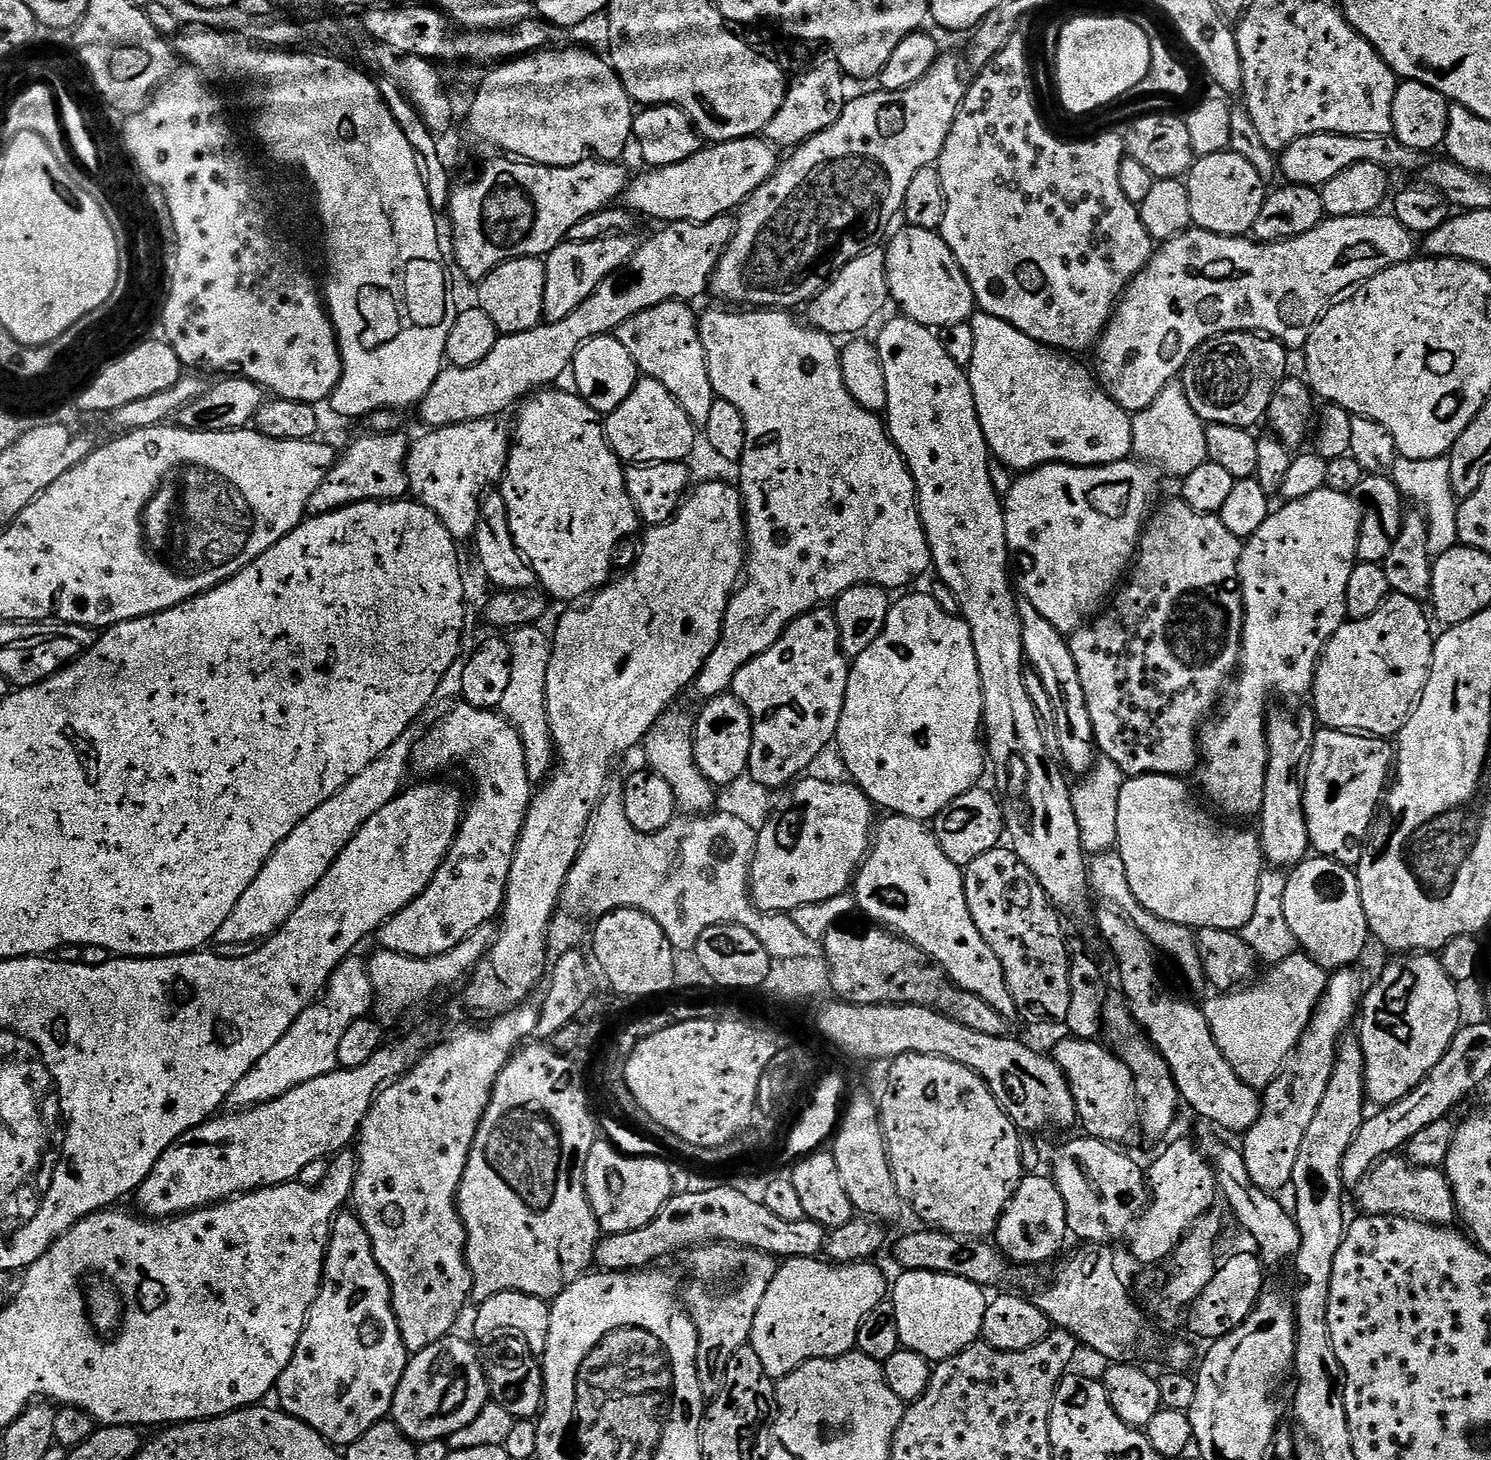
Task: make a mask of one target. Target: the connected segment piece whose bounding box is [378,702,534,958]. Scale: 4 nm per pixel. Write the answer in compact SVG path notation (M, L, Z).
M463 702L449 708L452 709L417 743L414 768L424 775L421 777L432 778L435 772L465 764L476 779L476 797L471 797L465 807L456 840L430 886L380 927L379 947L403 956L430 958L446 954L466 934L501 915L510 866L534 795L534 784L526 770L526 750L515 726L491 708L475 708Z

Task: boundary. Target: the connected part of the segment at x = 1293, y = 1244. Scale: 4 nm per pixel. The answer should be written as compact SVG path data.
M1212 1140L1208 1144L1207 1157L1216 1170L1216 1181L1219 1191L1228 1200L1232 1200L1232 1212L1240 1219L1240 1224L1252 1235L1255 1251L1265 1269L1272 1270L1279 1264L1295 1261L1300 1246L1300 1231L1296 1225L1295 1215L1279 1204L1275 1195L1263 1192L1250 1178L1250 1170L1246 1170L1243 1151L1232 1144L1223 1144L1220 1140Z

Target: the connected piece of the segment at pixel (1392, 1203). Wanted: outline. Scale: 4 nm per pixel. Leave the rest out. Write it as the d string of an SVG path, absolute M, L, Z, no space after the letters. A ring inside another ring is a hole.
M1403 1155L1388 1156L1381 1160L1367 1176L1360 1187L1355 1189L1354 1196L1360 1203L1359 1211L1369 1216L1409 1216L1412 1220L1425 1220L1428 1224L1448 1226L1457 1219L1456 1199L1447 1176L1440 1168L1417 1168Z

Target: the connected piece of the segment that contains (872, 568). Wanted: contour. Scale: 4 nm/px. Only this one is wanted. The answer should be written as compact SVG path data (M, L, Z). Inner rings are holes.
M732 306L712 308L705 316L699 317L700 341L706 350L706 362L710 382L719 399L738 406L742 418L746 422L746 450L738 462L740 480L738 487L740 497L744 499L744 518L746 521L746 579L733 592L724 625L720 631L720 641L715 650L706 658L702 670L696 675L694 689L701 696L701 701L707 702L715 696L725 695L731 689L734 678L746 662L758 658L784 633L785 628L792 624L802 614L812 612L821 606L831 605L842 593L859 584L877 584L882 589L893 590L900 584L900 580L912 580L924 571L933 567L932 551L924 533L924 523L920 520L918 507L918 489L908 463L896 449L892 437L888 435L885 421L877 413L867 412L846 390L842 378L840 365L841 349L833 337L817 328L799 324L788 310L765 310L753 308L751 310L737 310Z

